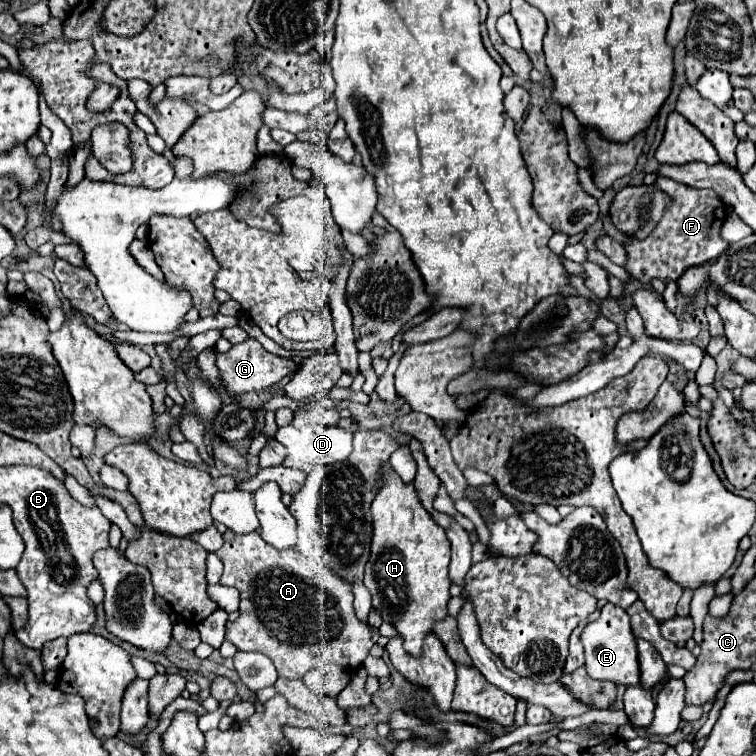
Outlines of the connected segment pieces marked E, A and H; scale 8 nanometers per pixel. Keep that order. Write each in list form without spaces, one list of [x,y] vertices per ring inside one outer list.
[[[606,603],[600,611],[600,617],[596,621],[590,621],[580,641],[584,645],[586,653],[586,671],[594,679],[606,679],[622,685],[636,685],[640,681],[640,669],[638,669],[638,653],[636,653],[636,637],[630,627],[630,617],[622,607],[616,607],[612,603]]]
[[[230,529],[222,535],[224,537],[224,545],[216,551],[216,555],[222,559],[222,563],[224,563],[224,575],[222,575],[222,579],[220,579],[220,583],[222,585],[232,585],[232,587],[236,587],[238,591],[240,591],[240,617],[236,619],[236,621],[232,621],[232,623],[228,623],[228,629],[226,629],[226,639],[228,641],[232,641],[236,647],[238,647],[238,651],[260,651],[260,653],[264,653],[264,655],[268,655],[270,659],[272,659],[272,663],[274,663],[274,667],[276,667],[276,671],[278,671],[278,677],[282,677],[282,679],[294,679],[294,681],[304,681],[304,684],[316,695],[325,695],[332,697],[332,695],[328,695],[328,689],[334,685],[334,667],[344,667],[346,669],[346,675],[350,675],[350,679],[346,679],[346,686],[349,684],[351,680],[351,673],[356,671],[358,667],[362,667],[362,661],[368,657],[368,651],[370,651],[370,647],[374,645],[374,641],[372,641],[372,631],[370,631],[370,623],[368,621],[360,621],[358,617],[356,617],[356,613],[354,613],[354,595],[352,595],[352,587],[348,587],[348,583],[344,583],[346,579],[338,579],[338,575],[334,575],[334,571],[330,571],[326,565],[322,565],[322,563],[314,563],[314,561],[310,561],[310,559],[306,559],[298,549],[276,549],[276,547],[270,547],[270,543],[266,543],[264,539],[262,539],[262,535],[260,535],[260,531],[252,531],[252,533],[248,533],[248,535],[236,535],[236,533],[232,533]]]
[[[390,461],[380,463],[380,489],[372,501],[370,513],[372,545],[364,585],[372,595],[372,605],[382,613],[382,619],[394,623],[396,631],[404,637],[406,651],[420,655],[422,637],[432,631],[434,621],[448,615],[450,541],[446,539],[446,531],[424,509],[414,481],[404,483]]]

